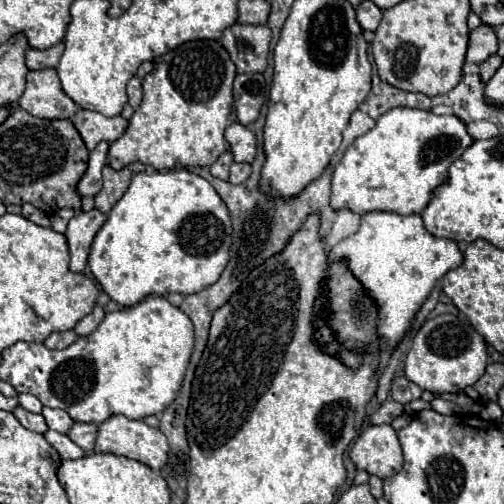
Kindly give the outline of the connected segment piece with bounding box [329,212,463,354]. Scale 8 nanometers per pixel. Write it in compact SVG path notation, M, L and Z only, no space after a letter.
M369 212L361 218L355 234L341 240L329 252L329 262L345 262L377 306L379 352L391 354L409 332L419 308L445 272L461 264L457 242L431 236L419 214L399 216L395 212Z

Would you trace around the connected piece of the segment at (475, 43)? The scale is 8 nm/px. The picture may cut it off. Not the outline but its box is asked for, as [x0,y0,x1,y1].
[465,24,497,64]

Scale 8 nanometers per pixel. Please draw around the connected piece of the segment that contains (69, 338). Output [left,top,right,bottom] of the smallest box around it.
[45,330,77,350]

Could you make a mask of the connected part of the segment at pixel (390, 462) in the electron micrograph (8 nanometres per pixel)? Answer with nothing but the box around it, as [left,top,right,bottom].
[349,424,403,478]

